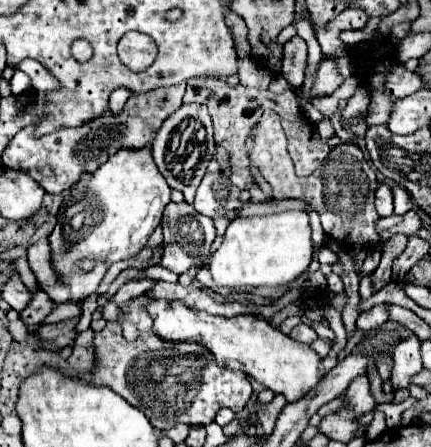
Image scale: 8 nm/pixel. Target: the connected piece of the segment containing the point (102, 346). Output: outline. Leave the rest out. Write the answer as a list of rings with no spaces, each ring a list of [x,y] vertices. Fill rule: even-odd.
[[[158,281],[154,291],[136,297],[128,303],[126,317],[138,327],[140,337],[136,341],[126,341],[122,337],[122,315],[116,323],[106,323],[106,327],[96,333],[96,369],[92,383],[110,387],[114,393],[124,397],[132,407],[140,409],[152,427],[166,431],[178,423],[194,425],[208,425],[214,421],[216,413],[222,407],[232,409],[234,413],[242,411],[252,397],[252,389],[246,389],[246,373],[230,371],[226,367],[218,367],[214,357],[202,349],[202,345],[194,343],[170,343],[162,341],[152,331],[152,317],[146,313],[144,305],[150,299],[176,299],[182,301],[198,311],[208,311],[214,315],[242,315],[252,313],[252,307],[244,307],[240,303],[216,303],[204,291],[196,287],[182,287],[178,283],[164,283]]]

